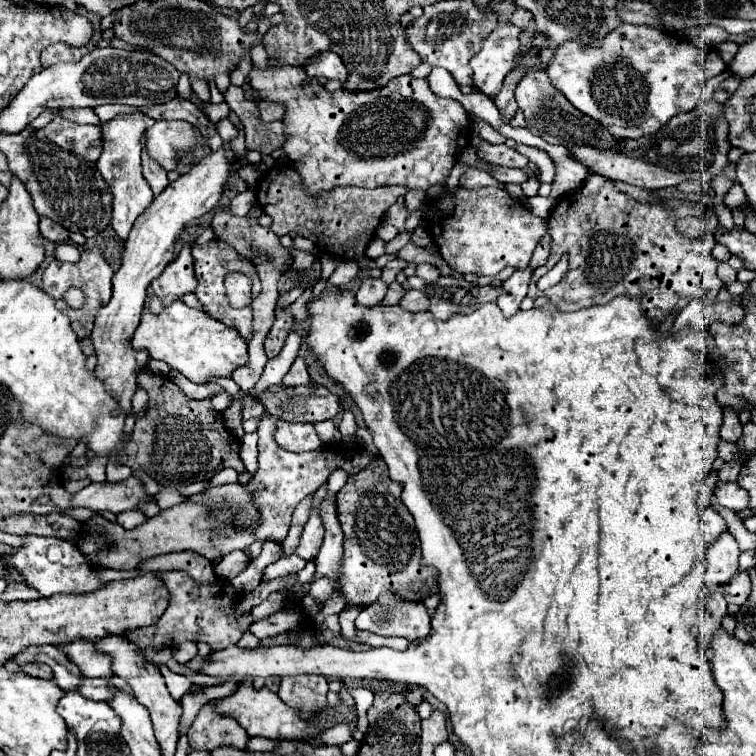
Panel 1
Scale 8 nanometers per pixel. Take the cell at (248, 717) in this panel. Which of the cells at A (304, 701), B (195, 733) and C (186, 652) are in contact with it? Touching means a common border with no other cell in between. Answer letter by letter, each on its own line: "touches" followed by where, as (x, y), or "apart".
A: touches (292, 708)
B: touches (231, 718)
C: apart

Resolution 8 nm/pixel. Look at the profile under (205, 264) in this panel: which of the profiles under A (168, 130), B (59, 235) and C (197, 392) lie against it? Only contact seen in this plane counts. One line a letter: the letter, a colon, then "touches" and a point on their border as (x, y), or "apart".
A: apart
B: apart
C: apart

